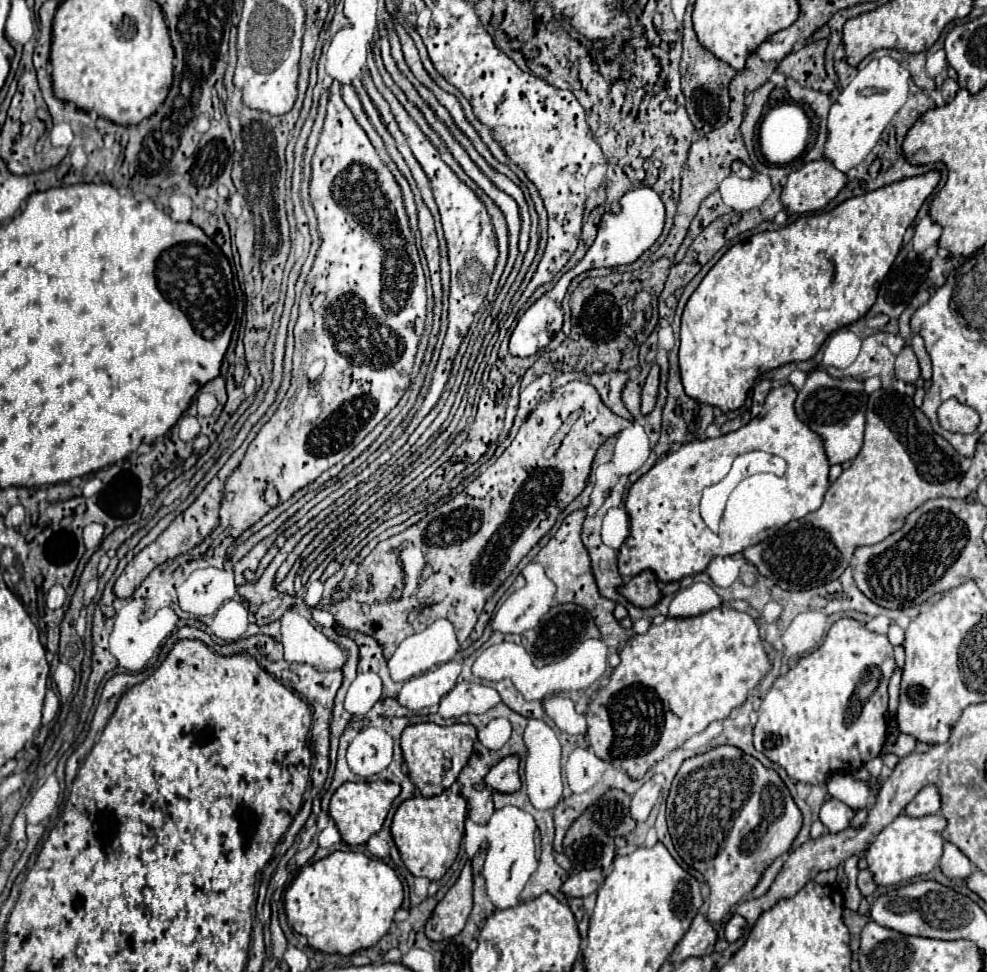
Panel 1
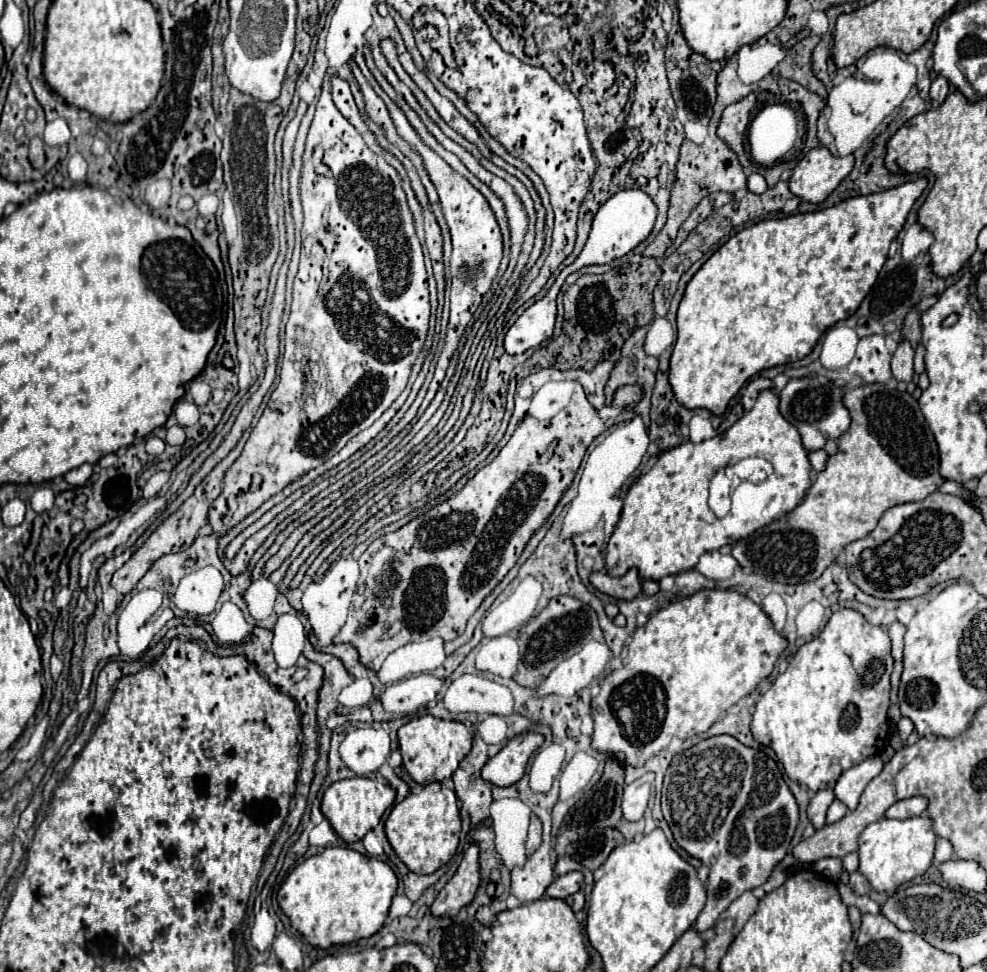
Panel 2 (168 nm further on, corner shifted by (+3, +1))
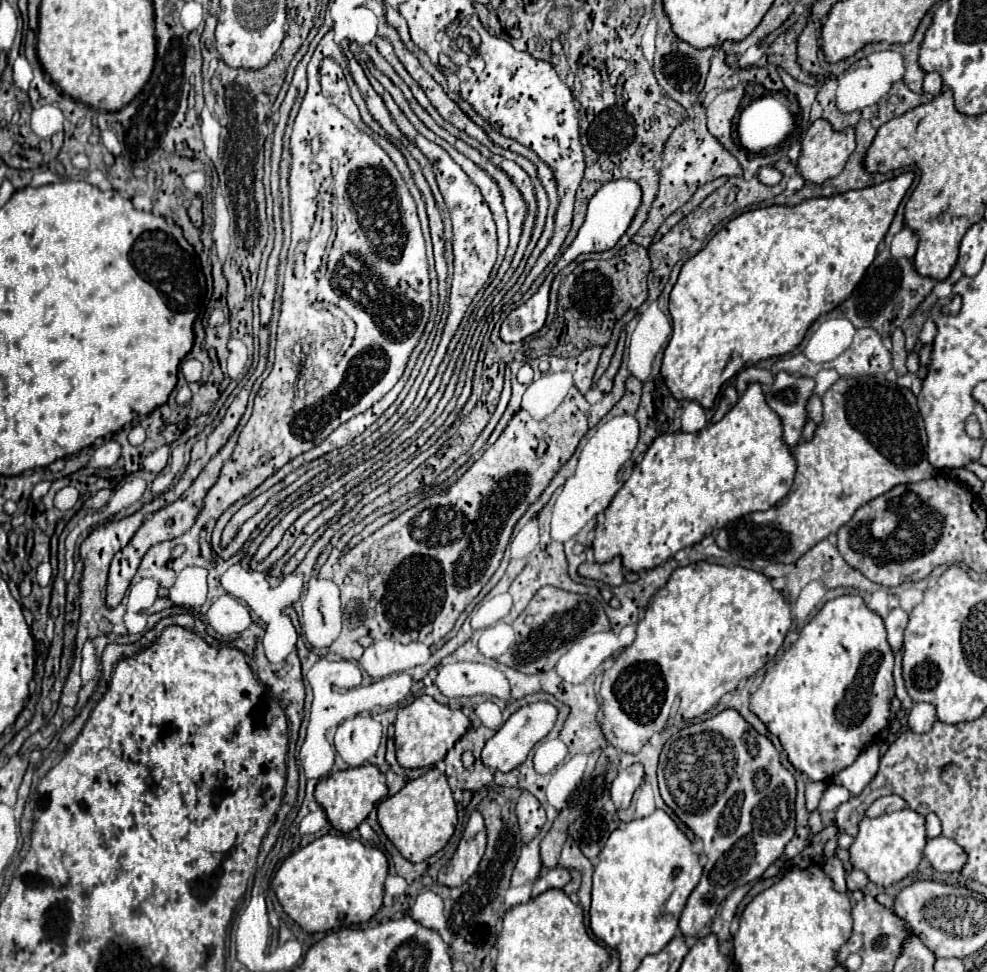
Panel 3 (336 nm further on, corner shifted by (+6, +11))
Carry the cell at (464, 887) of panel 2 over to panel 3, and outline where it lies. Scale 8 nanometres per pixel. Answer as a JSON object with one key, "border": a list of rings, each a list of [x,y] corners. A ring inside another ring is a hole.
{"border":[[[472,812],[464,836],[446,866],[438,872],[438,884],[442,886],[462,886],[476,870],[486,848],[486,828],[480,812]]]}

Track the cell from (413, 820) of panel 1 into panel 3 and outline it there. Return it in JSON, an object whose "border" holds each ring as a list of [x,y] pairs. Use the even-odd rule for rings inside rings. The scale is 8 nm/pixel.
{"border":[[[436,768],[410,780],[398,794],[384,798],[377,806],[377,818],[388,840],[410,862],[422,862],[440,852],[456,828],[456,802],[448,780]]]}

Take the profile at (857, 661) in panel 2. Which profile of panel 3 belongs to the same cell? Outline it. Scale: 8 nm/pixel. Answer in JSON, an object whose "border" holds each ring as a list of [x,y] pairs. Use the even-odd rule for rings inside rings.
{"border":[[[838,596],[830,602],[826,602],[822,606],[822,610],[802,628],[798,640],[784,652],[784,656],[776,662],[776,666],[764,676],[762,684],[758,686],[758,690],[752,694],[750,698],[750,710],[764,722],[764,726],[768,728],[770,734],[778,736],[790,764],[798,770],[804,772],[810,780],[818,782],[818,780],[832,780],[840,770],[844,770],[846,766],[850,766],[858,754],[862,752],[864,746],[868,746],[870,742],[874,742],[880,734],[882,728],[888,726],[888,718],[890,718],[890,700],[894,698],[894,680],[892,680],[892,666],[894,666],[894,654],[886,642],[886,630],[884,630],[884,622],[876,612],[870,612],[864,604],[864,600],[860,596]]]}

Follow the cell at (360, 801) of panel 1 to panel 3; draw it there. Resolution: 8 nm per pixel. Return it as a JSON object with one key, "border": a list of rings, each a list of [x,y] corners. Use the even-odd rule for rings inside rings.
{"border":[[[364,764],[364,766],[356,766],[356,768],[348,768],[348,770],[340,770],[340,772],[332,772],[328,778],[322,778],[316,784],[316,800],[318,804],[326,810],[330,824],[348,834],[352,830],[356,830],[360,826],[362,820],[368,818],[368,814],[372,812],[372,808],[388,796],[388,786],[386,786],[386,778],[384,774],[372,766],[372,764]]]}

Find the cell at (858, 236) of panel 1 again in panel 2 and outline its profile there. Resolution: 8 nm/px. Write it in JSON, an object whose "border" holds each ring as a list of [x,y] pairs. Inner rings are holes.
{"border":[[[917,178],[913,182],[905,182],[901,186],[895,186],[895,188],[889,188],[889,190],[883,190],[883,192],[877,192],[877,194],[867,194],[867,196],[855,196],[855,198],[849,198],[849,200],[843,200],[831,208],[825,208],[825,210],[817,210],[817,212],[807,212],[807,214],[793,214],[793,216],[785,216],[785,218],[773,218],[773,220],[761,220],[753,226],[747,226],[743,228],[741,232],[737,232],[735,236],[731,236],[697,272],[695,276],[689,280],[687,288],[685,288],[685,294],[683,294],[683,300],[679,304],[679,310],[677,310],[677,332],[679,332],[679,338],[675,342],[675,348],[673,348],[673,354],[671,354],[671,366],[669,366],[669,384],[673,388],[673,394],[677,398],[679,404],[683,404],[685,408],[693,410],[693,408],[705,408],[709,410],[711,414],[717,414],[721,416],[725,410],[727,410],[727,404],[729,400],[739,392],[739,388],[757,372],[761,370],[767,370],[767,368],[773,368],[773,366],[783,366],[783,364],[789,364],[789,362],[795,362],[795,360],[801,360],[805,358],[813,346],[817,344],[817,340],[821,338],[821,334],[833,326],[835,322],[839,320],[845,320],[849,316],[855,314],[855,310],[859,308],[861,300],[867,296],[867,292],[871,290],[871,286],[875,284],[877,280],[877,274],[881,270],[881,266],[885,264],[887,260],[887,250],[889,250],[889,244],[891,240],[901,232],[903,224],[905,224],[905,218],[911,210],[911,206],[915,204],[915,200],[921,196],[921,192],[925,190],[927,186],[927,178]]]}

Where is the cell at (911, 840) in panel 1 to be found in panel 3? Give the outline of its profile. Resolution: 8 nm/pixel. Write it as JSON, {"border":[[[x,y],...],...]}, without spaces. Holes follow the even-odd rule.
{"border":[[[904,808],[892,814],[882,814],[876,818],[864,816],[860,820],[858,836],[850,846],[850,862],[854,868],[868,874],[868,878],[878,886],[890,886],[906,878],[922,860],[926,838],[926,820],[918,812]]]}

